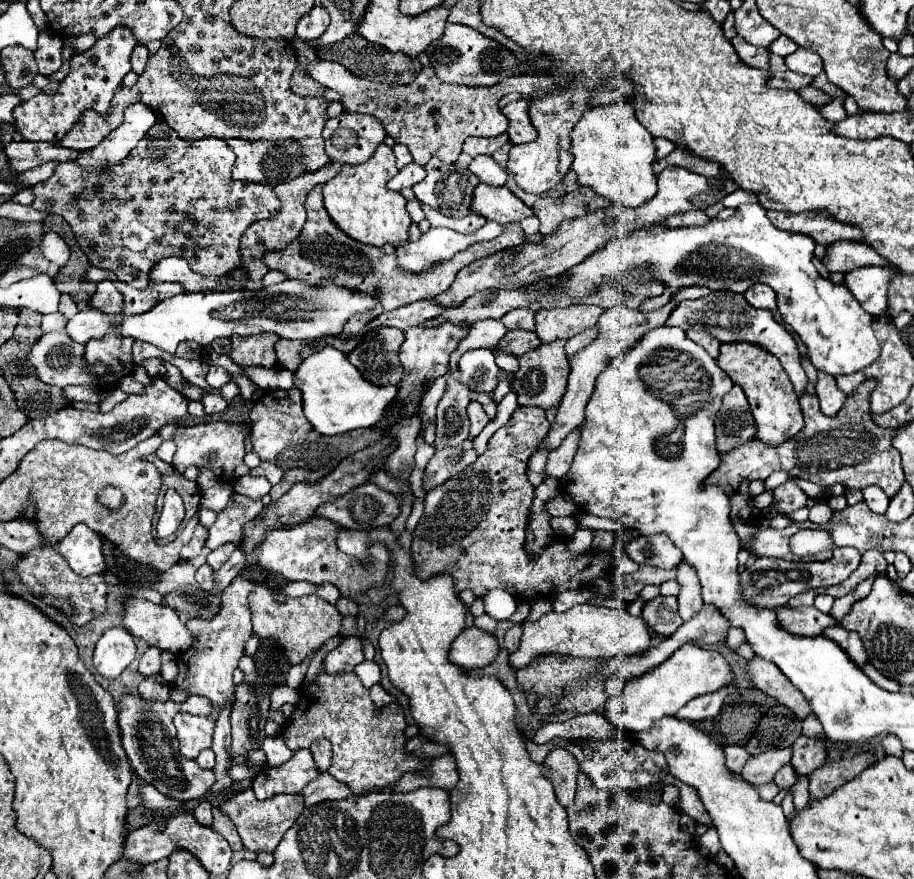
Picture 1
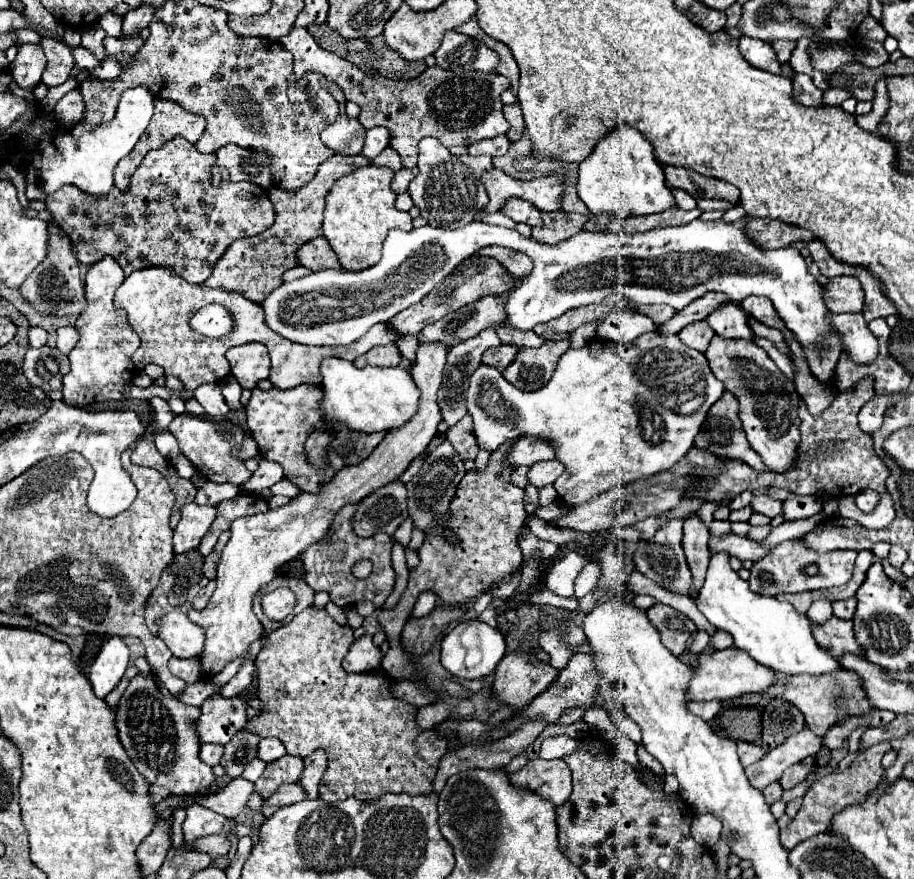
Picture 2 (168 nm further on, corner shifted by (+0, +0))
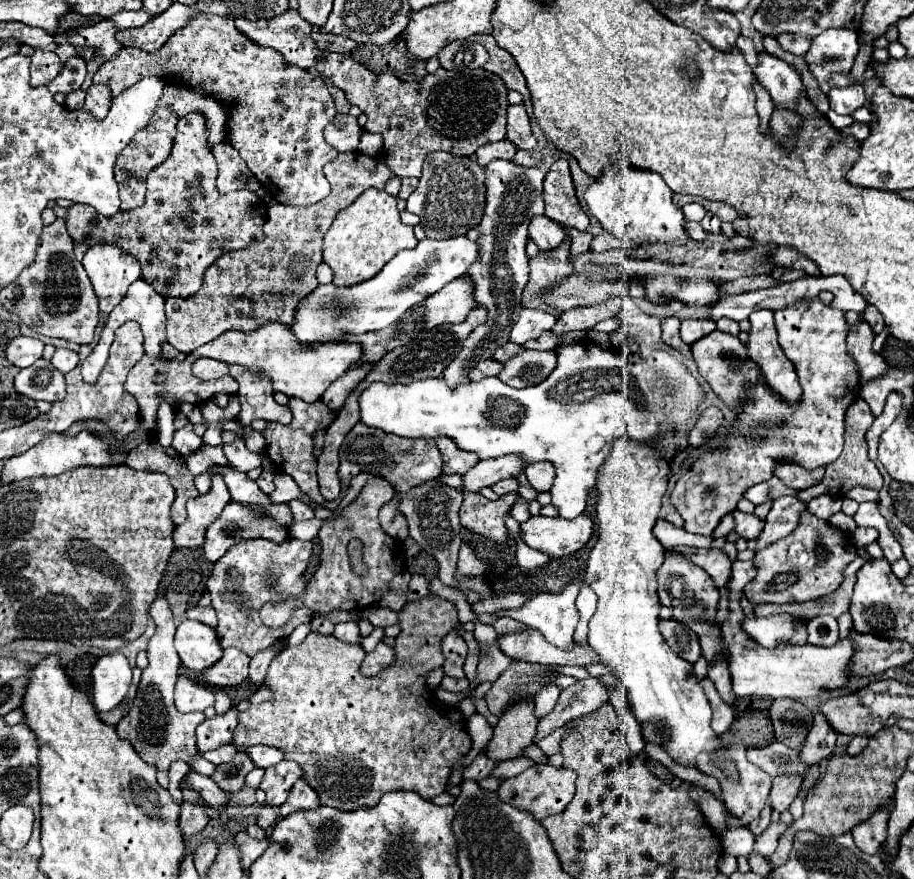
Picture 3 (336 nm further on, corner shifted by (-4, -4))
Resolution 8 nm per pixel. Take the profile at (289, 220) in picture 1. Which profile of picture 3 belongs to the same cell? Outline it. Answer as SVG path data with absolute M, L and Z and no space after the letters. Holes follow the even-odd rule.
M361 151L339 153L337 159L325 165L325 175L331 183L331 193L323 201L307 207L287 207L271 201L263 225L265 237L261 241L253 241L245 249L223 253L209 265L203 275L203 285L193 297L165 299L167 341L175 349L191 353L225 331L255 331L271 321L291 329L297 305L319 285L315 269L321 263L323 235L335 215L347 209L365 189L383 189L387 179L397 177L387 167L385 157L369 157Z

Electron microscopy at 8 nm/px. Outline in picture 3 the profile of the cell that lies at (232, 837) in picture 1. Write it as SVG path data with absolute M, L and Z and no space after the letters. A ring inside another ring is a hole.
M265 806L261 809L258 817L257 817L257 825L259 825L262 829L268 829L271 827L277 817L277 810L270 806Z

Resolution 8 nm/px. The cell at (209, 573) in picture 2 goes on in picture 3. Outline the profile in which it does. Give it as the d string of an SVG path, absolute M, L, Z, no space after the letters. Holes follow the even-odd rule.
M257 539L257 541L237 543L235 547L231 547L225 553L225 557L221 557L215 563L213 575L207 581L207 589L213 599L213 609L217 611L219 623L215 629L217 629L217 639L223 649L237 647L243 653L247 653L249 657L255 657L257 651L269 647L275 641L287 639L295 627L311 621L313 613L307 607L299 607L293 613L293 617L289 619L289 623L285 623L283 627L277 627L277 629L263 625L263 621L259 617L261 607L273 599L271 589L265 585L265 573L267 571L277 573L281 591L285 591L289 597L301 597L307 589L305 571L309 565L309 557L311 557L311 541L287 539L285 543L275 545L271 541Z

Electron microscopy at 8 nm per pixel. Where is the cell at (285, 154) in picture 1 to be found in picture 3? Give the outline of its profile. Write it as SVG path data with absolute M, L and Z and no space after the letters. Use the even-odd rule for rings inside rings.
M231 143L215 145L213 155L219 165L219 175L217 175L219 193L229 193L237 189L247 189L247 191L261 189L261 183L253 177L247 163L241 159L239 151Z

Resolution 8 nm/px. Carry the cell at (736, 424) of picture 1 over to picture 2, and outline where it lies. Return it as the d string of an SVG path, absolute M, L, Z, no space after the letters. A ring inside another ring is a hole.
M725 391L723 397L709 409L709 417L697 435L695 447L707 449L719 457L741 459L753 469L765 467L761 457L747 443L739 417L739 401L729 391Z

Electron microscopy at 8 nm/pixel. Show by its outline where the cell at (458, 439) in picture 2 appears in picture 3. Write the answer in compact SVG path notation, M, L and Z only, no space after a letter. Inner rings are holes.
M439 437L439 439L435 441L435 445L437 445L439 453L441 453L443 473L445 473L445 475L453 475L453 473L463 475L463 473L467 473L467 471L479 461L479 459L473 457L471 453L461 453L461 451L457 449L457 445L453 445L453 441L449 441L449 439Z

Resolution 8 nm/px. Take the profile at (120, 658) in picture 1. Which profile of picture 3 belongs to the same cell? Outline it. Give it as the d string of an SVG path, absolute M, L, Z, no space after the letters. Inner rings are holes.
M111 653L93 665L93 705L97 711L115 709L131 685L131 667L125 655Z

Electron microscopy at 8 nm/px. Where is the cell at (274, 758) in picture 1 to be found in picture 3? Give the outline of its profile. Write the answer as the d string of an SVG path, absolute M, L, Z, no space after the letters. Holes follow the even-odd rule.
M251 745L245 751L251 757L251 761L255 763L255 767L261 767L261 769L267 769L283 759L283 753L269 745Z

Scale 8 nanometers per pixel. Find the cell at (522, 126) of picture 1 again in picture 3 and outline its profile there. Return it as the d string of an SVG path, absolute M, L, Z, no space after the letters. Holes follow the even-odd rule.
M511 105L507 111L507 139L519 149L533 149L535 137L529 127L529 115L525 105Z

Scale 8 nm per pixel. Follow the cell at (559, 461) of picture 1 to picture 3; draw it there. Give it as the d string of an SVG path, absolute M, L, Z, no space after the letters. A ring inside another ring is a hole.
M549 463L529 465L525 469L525 475L527 475L527 479L535 491L549 491L553 485L553 477L555 477L553 467Z

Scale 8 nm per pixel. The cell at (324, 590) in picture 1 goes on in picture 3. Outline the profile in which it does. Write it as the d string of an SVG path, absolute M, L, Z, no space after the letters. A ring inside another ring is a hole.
M353 621L336 624L333 635L348 643L359 644L361 640L358 624Z

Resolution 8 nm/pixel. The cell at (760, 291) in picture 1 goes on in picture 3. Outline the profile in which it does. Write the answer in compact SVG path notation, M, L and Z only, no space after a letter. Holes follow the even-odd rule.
M757 311L749 315L751 321L751 331L749 331L749 341L747 341L747 357L763 371L763 375L767 377L767 383L781 393L781 397L785 397L787 401L793 401L797 405L797 401L801 401L801 387L797 381L797 373L793 369L793 363L785 357L779 341L777 341L777 331L773 325L773 311Z

